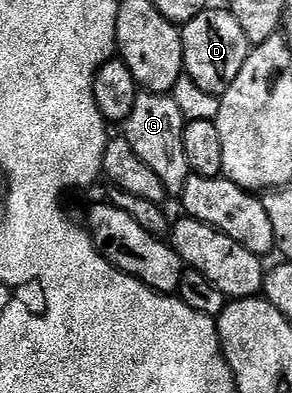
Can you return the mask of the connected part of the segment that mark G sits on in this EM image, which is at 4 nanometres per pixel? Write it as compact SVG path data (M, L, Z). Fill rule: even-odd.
M138 94L135 109L131 109L131 117L123 125L123 138L129 142L131 149L149 168L163 181L166 192L170 196L180 196L183 185L190 177L187 165L187 153L183 150L183 133L186 120L173 100L172 94L154 95Z

